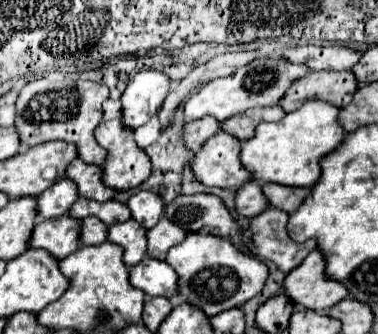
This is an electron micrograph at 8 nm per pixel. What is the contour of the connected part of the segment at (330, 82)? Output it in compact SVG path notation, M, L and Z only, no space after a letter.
M312 71L288 87L280 101L280 107L290 113L310 99L320 99L332 103L334 107L342 107L350 103L350 97L356 89L358 85L354 85L350 71Z

